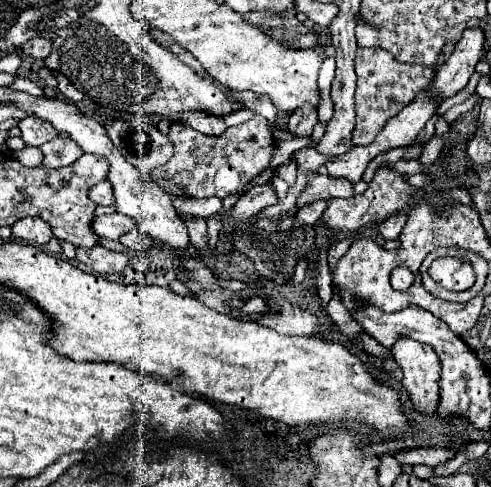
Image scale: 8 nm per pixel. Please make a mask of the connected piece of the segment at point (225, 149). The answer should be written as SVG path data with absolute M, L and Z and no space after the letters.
M256 115L246 123L228 127L222 135L204 135L190 125L172 123L168 129L168 139L174 145L174 155L162 167L152 171L154 179L170 179L180 183L188 197L228 197L242 193L256 177L260 177L272 161L276 143L266 125L266 119Z

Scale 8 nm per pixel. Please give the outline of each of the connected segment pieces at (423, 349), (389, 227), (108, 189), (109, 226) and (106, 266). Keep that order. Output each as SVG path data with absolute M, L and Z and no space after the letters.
M398 337L392 345L392 357L402 367L404 387L410 393L412 405L418 411L434 411L438 407L438 379L440 361L432 347L410 339Z
M400 213L400 215L390 215L384 223L378 225L378 233L380 233L386 241L398 239L404 223L406 223L406 215L404 215L404 213Z
M106 179L100 181L96 187L92 187L92 191L88 191L88 195L98 205L114 205L114 191L112 191L112 185Z
M122 213L102 215L92 221L92 229L96 231L96 235L106 237L106 239L120 239L132 227L134 227L134 219L128 215L122 215Z
M96 245L92 249L76 249L76 259L86 265L92 273L120 273L130 265L130 255L128 253L118 253L118 251L110 251L102 245Z

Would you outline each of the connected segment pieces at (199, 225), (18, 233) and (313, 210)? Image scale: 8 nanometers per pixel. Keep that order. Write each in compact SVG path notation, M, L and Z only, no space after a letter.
M188 217L184 219L186 227L188 227L188 235L194 247L198 249L206 249L208 245L208 231L206 231L206 221L202 217Z
M26 217L26 219L18 221L12 227L12 235L14 235L14 239L34 245L34 247L42 247L52 239L50 227L38 217Z
M320 199L320 201L301 207L295 216L295 221L304 225L315 224L328 206L328 201L329 199Z

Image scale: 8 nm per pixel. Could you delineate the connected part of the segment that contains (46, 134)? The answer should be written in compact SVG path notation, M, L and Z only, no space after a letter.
M24 117L18 127L22 129L22 139L28 143L28 145L42 145L46 143L48 139L56 137L58 131L44 119L40 117Z

